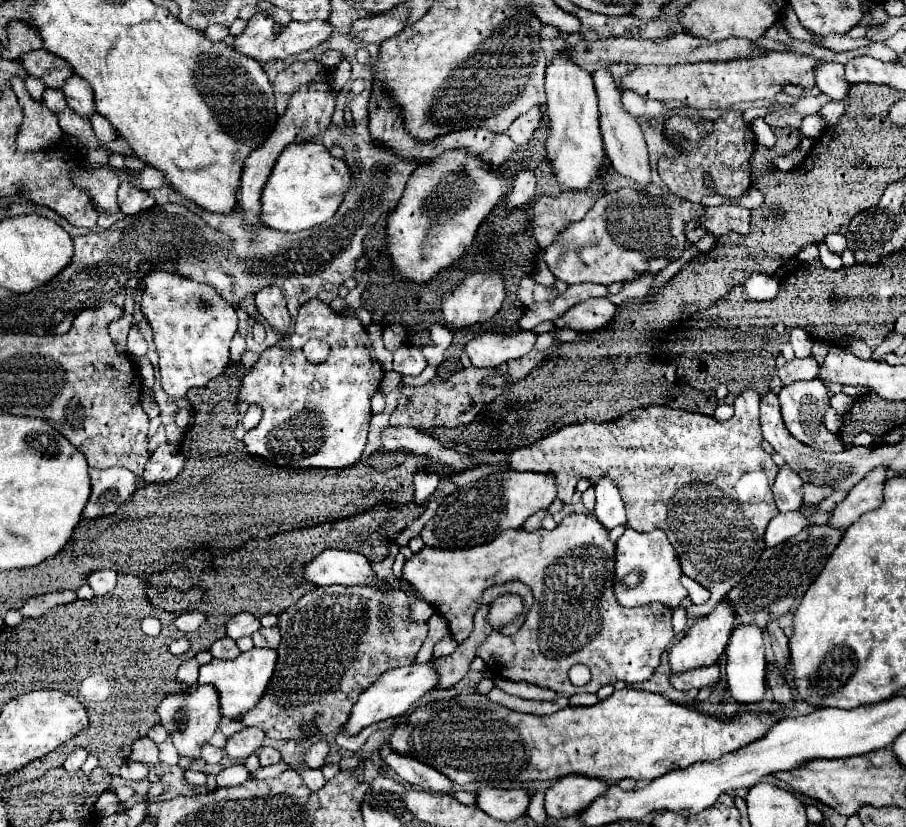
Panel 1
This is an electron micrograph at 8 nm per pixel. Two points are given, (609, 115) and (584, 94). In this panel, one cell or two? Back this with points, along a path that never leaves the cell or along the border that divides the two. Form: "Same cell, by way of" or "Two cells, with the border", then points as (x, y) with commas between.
Two cells, with the border (591, 74), (598, 96), (599, 122), (607, 163)

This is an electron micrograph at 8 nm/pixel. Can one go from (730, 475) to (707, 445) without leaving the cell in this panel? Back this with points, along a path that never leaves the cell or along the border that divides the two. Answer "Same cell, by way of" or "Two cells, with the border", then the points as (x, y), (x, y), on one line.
Same cell, by way of (736, 476)

